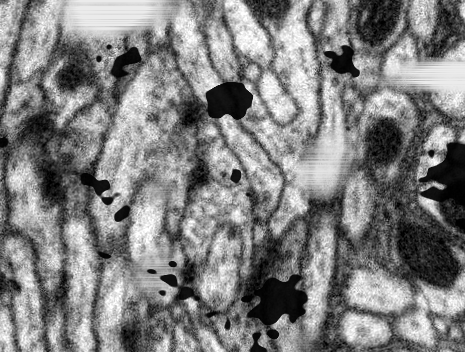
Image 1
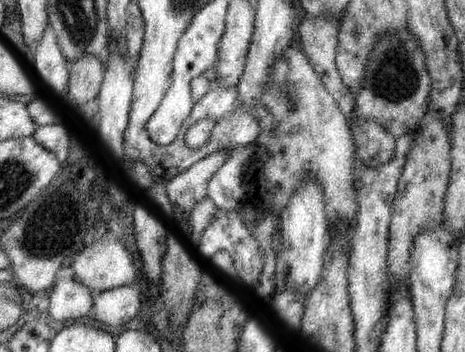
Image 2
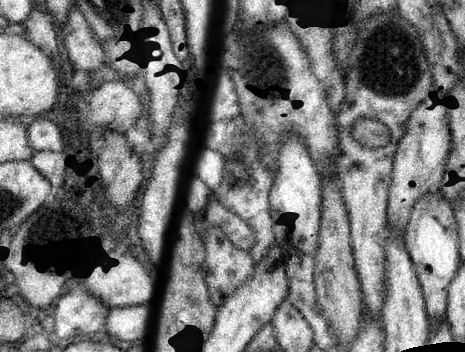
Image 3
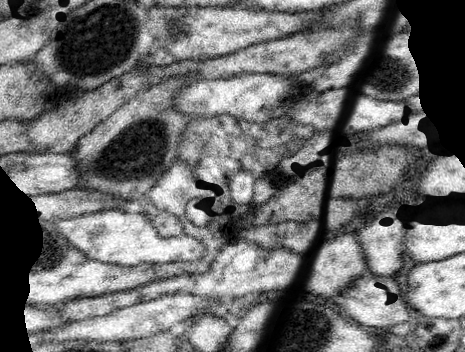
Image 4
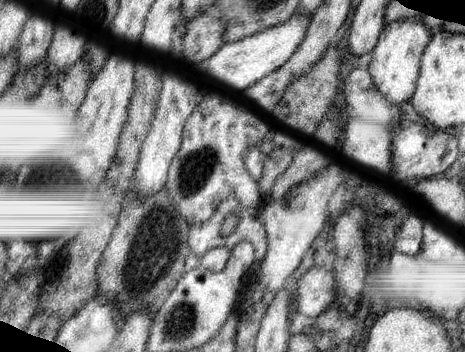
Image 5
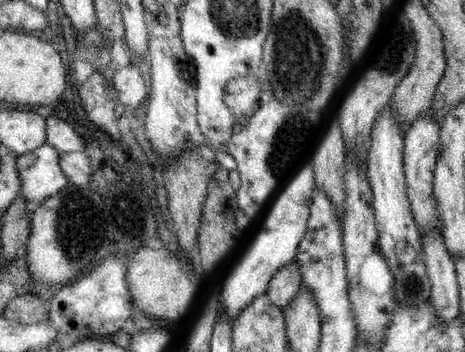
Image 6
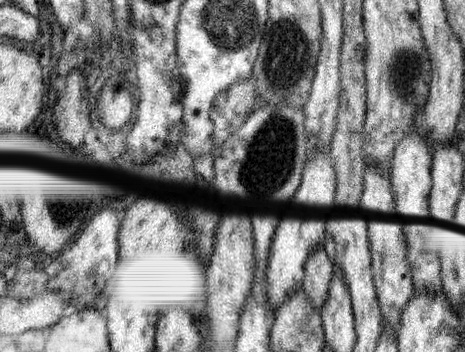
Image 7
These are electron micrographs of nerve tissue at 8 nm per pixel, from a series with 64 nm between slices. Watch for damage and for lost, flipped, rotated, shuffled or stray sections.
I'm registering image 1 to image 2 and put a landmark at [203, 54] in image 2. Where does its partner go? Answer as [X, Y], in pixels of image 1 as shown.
[246, 42]

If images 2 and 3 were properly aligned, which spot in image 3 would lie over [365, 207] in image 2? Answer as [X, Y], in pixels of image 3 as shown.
[359, 190]

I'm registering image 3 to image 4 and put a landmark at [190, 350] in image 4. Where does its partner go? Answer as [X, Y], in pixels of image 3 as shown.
[115, 76]

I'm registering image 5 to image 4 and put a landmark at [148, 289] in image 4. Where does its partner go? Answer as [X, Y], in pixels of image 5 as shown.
[252, 313]

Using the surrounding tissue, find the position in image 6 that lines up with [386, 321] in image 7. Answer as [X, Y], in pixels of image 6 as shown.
[366, 320]

